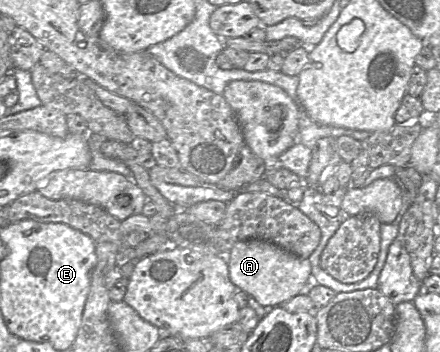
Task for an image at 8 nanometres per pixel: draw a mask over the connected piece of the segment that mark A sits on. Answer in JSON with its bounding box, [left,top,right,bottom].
[225,239,316,308]

